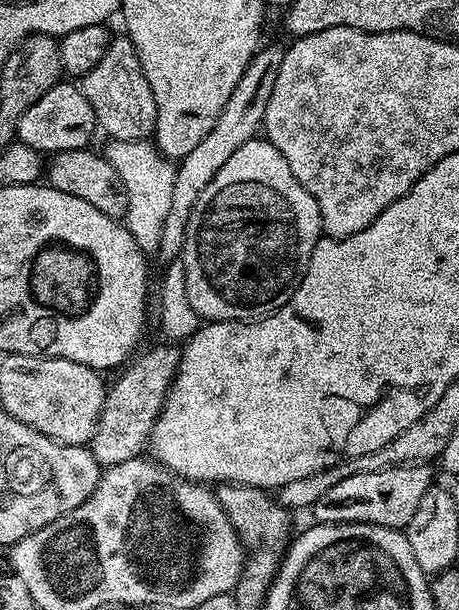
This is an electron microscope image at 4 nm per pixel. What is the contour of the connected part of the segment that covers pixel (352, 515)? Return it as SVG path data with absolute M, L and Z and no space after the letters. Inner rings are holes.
M426 463L391 465L388 469L371 473L353 473L348 479L340 479L312 507L313 520L327 525L383 525L389 529L402 529L416 515L420 499L432 488L432 469Z

